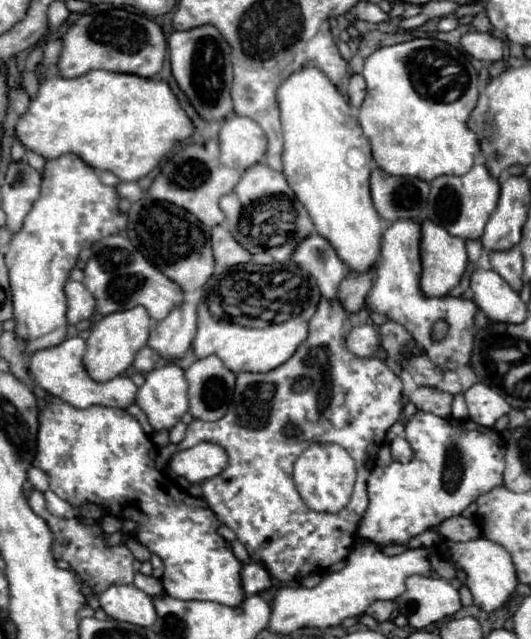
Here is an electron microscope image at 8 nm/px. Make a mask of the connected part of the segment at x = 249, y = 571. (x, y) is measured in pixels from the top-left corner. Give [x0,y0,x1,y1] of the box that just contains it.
[241,563,271,595]

